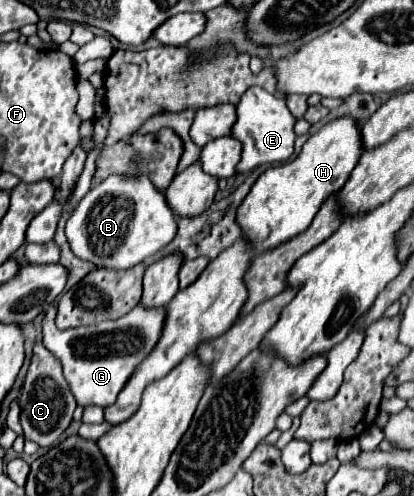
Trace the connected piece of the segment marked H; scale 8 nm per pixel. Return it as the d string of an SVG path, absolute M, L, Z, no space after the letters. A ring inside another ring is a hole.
M348 115L326 123L318 133L310 135L300 155L290 163L266 169L238 209L242 233L254 245L256 253L272 249L302 233L312 223L318 207L344 187L362 151L360 125Z

